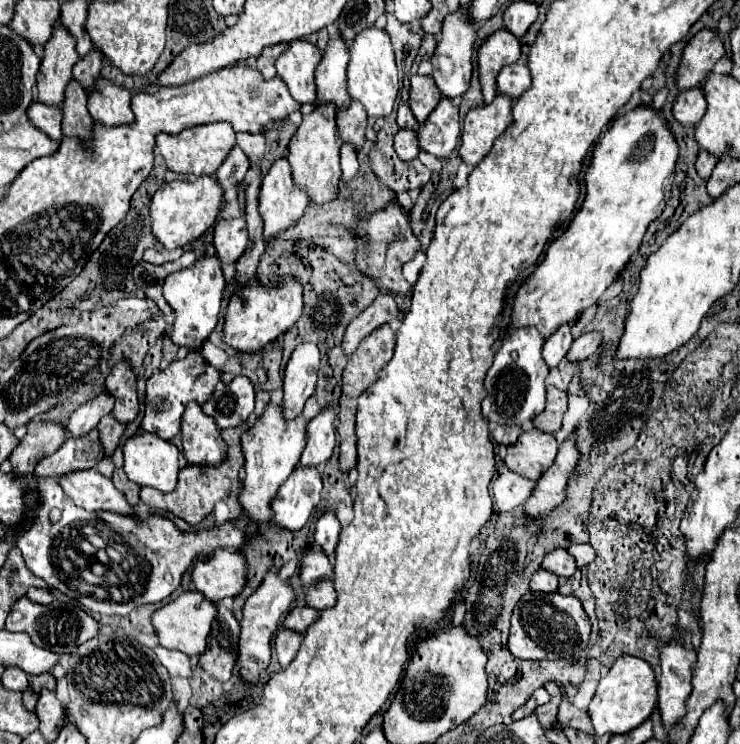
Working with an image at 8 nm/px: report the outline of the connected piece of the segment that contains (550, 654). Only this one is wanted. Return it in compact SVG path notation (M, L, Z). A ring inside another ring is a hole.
M539 568L531 576L531 590L513 608L511 632L509 632L509 652L521 660L563 660L573 658L587 648L591 622L585 614L581 602L575 596L565 596L557 592L557 576L549 570Z

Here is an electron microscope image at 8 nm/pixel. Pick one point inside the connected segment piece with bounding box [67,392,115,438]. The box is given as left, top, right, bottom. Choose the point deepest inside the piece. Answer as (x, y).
(86, 417)

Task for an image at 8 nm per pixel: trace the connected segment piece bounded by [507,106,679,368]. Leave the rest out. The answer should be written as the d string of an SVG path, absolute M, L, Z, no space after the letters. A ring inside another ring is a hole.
M639 106L615 118L597 142L585 168L585 200L581 210L573 216L567 230L549 244L543 262L513 298L507 330L535 326L547 338L543 360L549 368L557 368L571 348L569 324L577 322L585 308L597 304L641 246L647 226L663 212L677 156L679 148L673 134L651 106Z

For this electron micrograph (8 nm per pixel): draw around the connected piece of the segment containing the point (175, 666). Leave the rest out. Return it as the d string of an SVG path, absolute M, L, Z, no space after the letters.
M163 646L155 648L155 654L159 658L159 662L167 668L167 672L171 676L181 676L181 678L191 678L193 670L191 670L191 662L189 656L177 650L167 650Z

